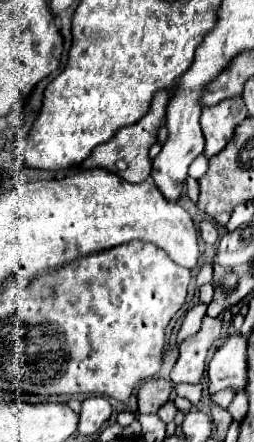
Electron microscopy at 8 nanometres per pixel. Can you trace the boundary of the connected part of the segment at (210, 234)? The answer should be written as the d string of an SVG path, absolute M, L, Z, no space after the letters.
M203 219L203 221L199 223L199 235L201 235L201 239L203 239L205 243L213 245L213 243L217 241L217 237L219 237L217 225L215 225L213 221L209 221L209 219Z

